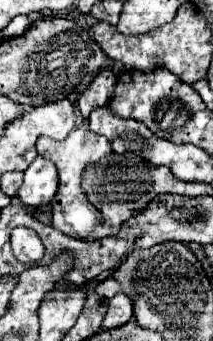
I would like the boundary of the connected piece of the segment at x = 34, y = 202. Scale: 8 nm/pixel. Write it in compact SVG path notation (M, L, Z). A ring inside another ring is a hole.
M37 156L25 170L25 180L17 194L25 206L41 206L53 200L57 184L59 178L55 164L43 156Z

